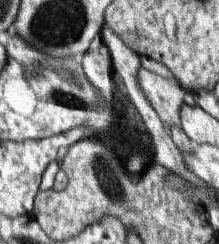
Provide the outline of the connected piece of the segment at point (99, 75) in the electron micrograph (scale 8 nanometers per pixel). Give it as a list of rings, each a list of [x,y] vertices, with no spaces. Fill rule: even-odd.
[[[99,43],[97,47],[88,49],[83,57],[81,57],[83,71],[87,74],[87,78],[91,80],[91,84],[95,86],[98,93],[104,99],[111,99],[113,88],[113,78],[111,78],[112,61],[109,48],[103,43]]]

